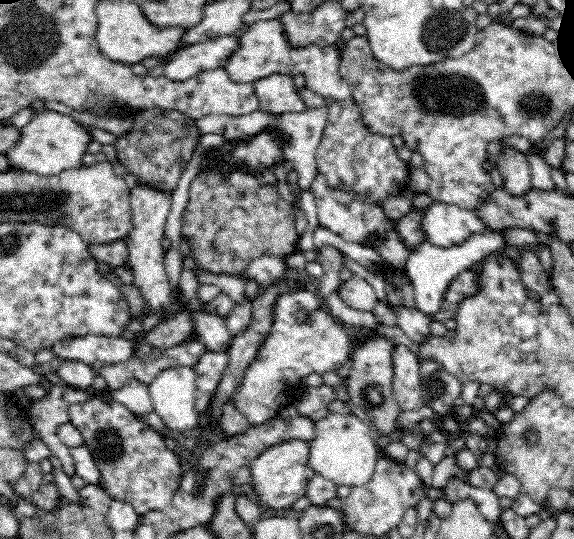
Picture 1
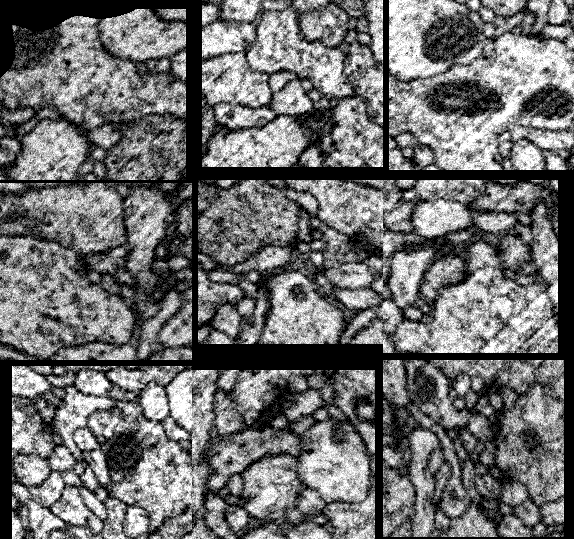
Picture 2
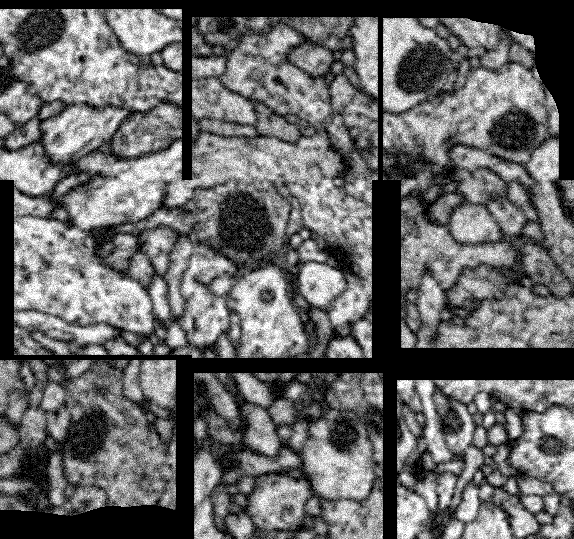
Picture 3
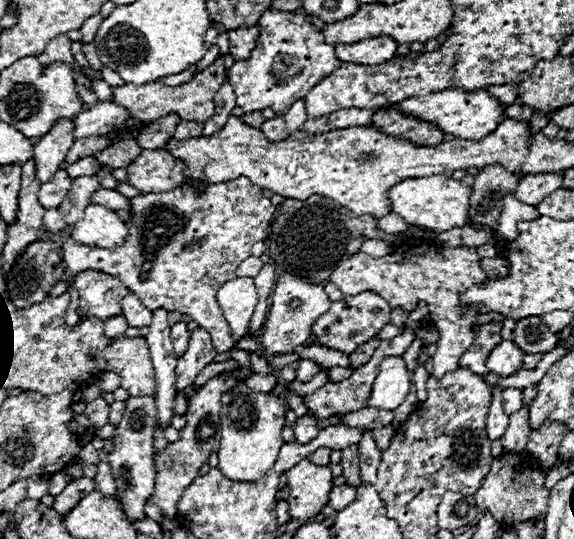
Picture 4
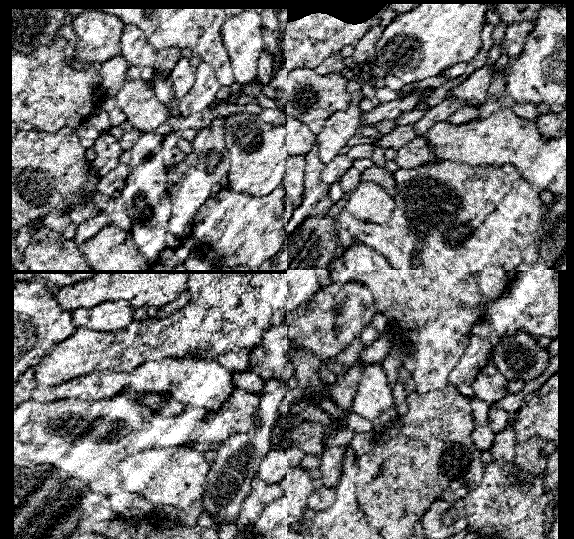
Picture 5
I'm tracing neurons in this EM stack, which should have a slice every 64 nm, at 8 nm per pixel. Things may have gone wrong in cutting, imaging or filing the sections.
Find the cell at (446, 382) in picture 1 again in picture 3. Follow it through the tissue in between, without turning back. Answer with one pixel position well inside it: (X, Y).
(456, 423)

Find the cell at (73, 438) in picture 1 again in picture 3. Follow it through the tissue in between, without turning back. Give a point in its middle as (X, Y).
(54, 397)

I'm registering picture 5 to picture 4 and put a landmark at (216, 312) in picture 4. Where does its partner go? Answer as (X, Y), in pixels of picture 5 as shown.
(220, 48)

